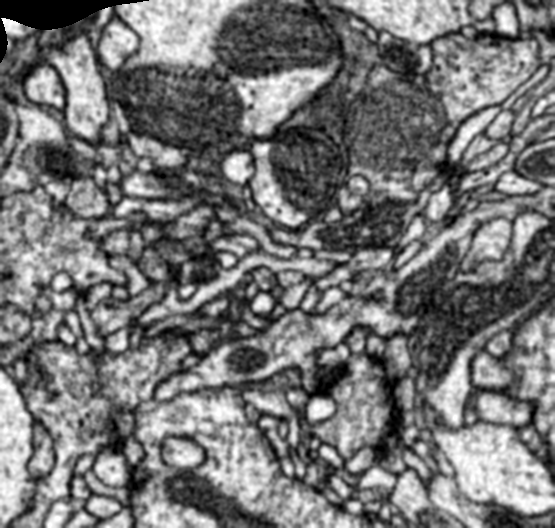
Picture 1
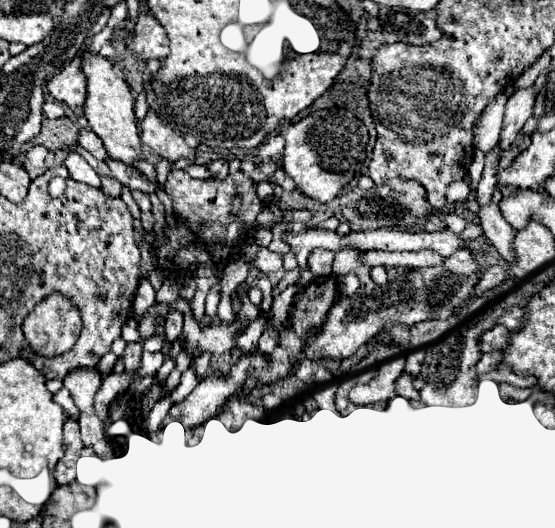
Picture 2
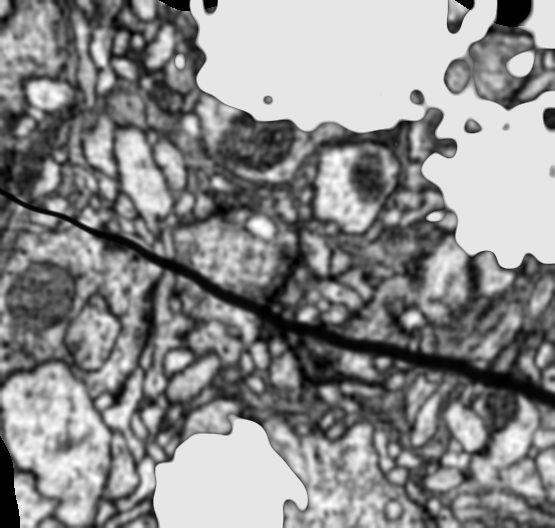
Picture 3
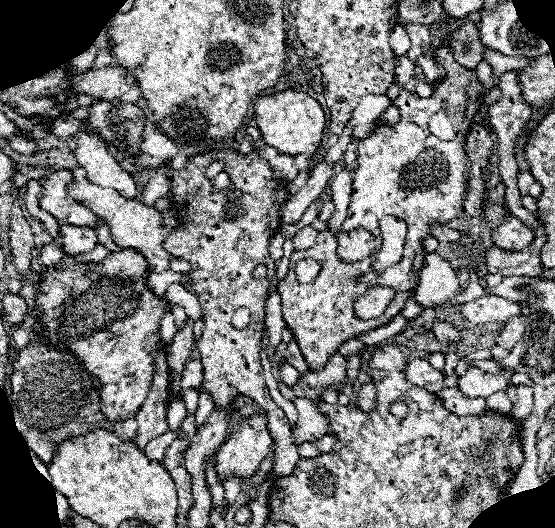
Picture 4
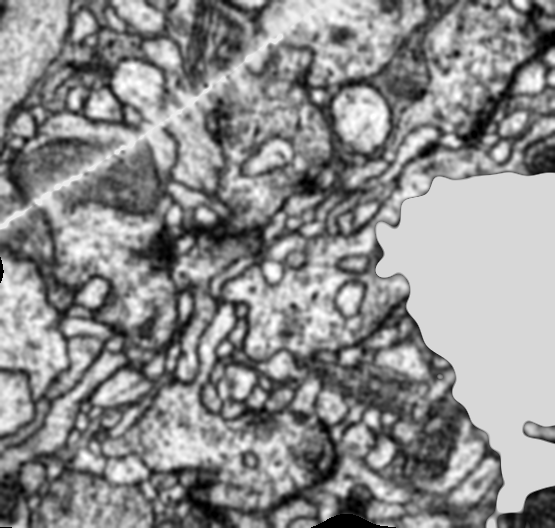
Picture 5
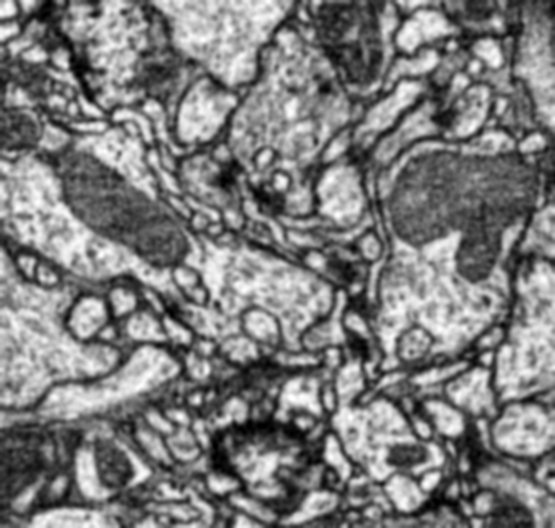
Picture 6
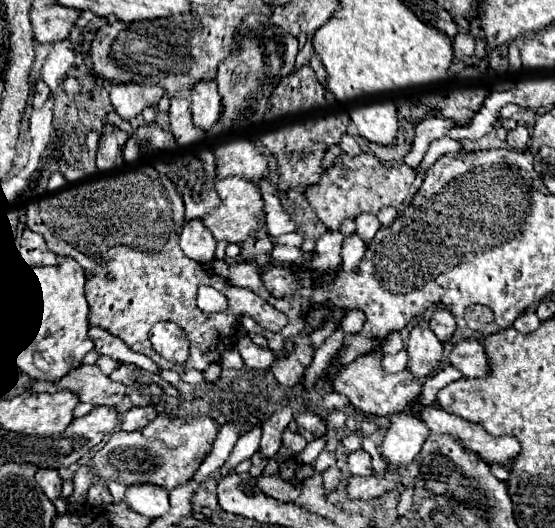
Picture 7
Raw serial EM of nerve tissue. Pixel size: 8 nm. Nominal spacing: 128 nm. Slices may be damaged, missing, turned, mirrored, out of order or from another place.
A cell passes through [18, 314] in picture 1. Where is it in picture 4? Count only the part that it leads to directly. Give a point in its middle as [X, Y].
[112, 326]

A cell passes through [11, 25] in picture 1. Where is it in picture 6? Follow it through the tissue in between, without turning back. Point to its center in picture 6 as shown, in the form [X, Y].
[489, 49]

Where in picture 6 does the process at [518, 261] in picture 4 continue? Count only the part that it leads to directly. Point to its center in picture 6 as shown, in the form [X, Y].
[121, 300]

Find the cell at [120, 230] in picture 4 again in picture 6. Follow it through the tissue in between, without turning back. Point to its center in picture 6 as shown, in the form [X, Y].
[338, 194]

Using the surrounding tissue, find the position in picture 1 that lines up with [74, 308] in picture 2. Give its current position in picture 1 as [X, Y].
[37, 302]

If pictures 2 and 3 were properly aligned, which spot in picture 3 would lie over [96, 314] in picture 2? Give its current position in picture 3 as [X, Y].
[121, 332]

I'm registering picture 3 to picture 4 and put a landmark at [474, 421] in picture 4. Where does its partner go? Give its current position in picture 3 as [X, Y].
[399, 513]

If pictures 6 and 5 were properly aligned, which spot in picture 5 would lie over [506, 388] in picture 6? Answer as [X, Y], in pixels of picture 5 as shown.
[44, 359]

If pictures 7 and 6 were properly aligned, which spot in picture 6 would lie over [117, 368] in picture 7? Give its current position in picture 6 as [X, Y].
[461, 371]

